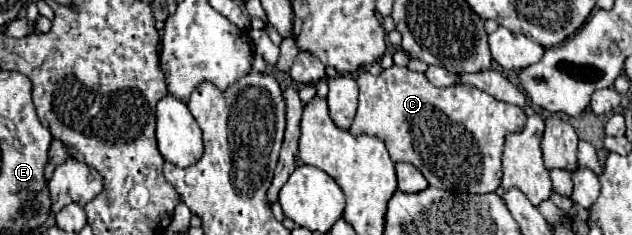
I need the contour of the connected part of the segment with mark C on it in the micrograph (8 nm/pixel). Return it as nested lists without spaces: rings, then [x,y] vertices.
[[[392,65],[384,69],[378,77],[370,75],[368,71],[358,75],[358,111],[354,123],[350,127],[352,135],[372,135],[384,141],[392,161],[406,161],[412,163],[416,169],[422,171],[430,187],[444,189],[444,191],[464,191],[464,193],[494,193],[500,187],[502,179],[502,149],[506,135],[522,133],[526,127],[526,115],[520,107],[496,101],[488,93],[472,87],[434,87],[424,73],[410,71],[408,67]]]

